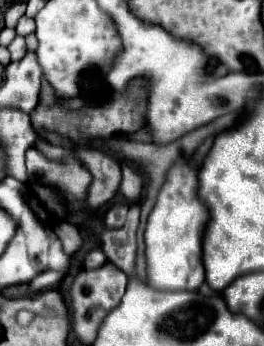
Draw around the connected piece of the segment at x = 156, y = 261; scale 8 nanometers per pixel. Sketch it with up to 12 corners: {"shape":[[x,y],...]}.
{"shape":[[176,163],[144,231],[146,283],[204,283],[208,211],[196,169]]}

